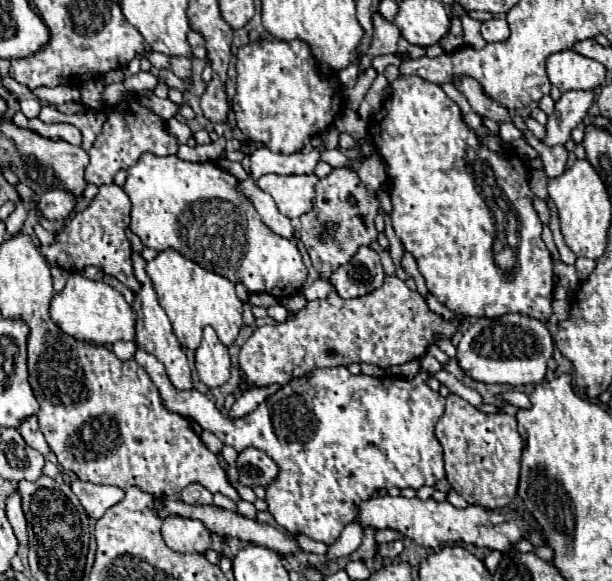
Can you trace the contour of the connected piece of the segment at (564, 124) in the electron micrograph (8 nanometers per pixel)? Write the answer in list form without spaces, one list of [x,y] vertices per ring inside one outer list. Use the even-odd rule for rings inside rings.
[[[565,91],[555,103],[555,111],[549,115],[547,121],[547,145],[565,145],[571,139],[571,131],[579,125],[583,125],[583,117],[587,115],[589,107],[593,103],[593,91]]]

